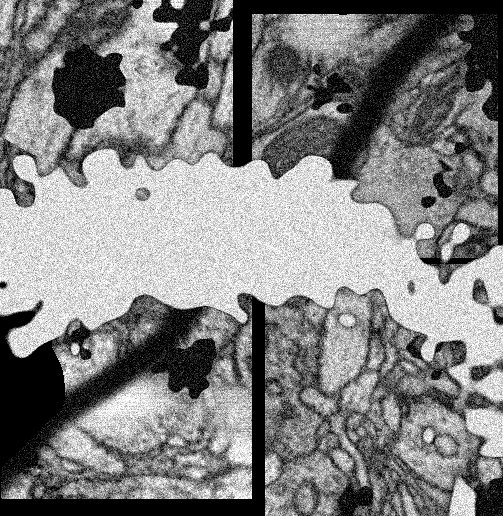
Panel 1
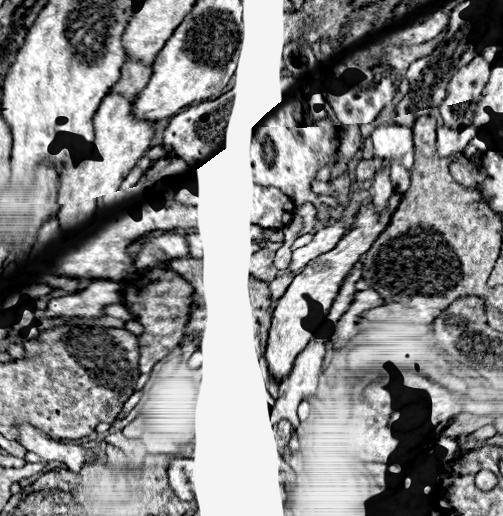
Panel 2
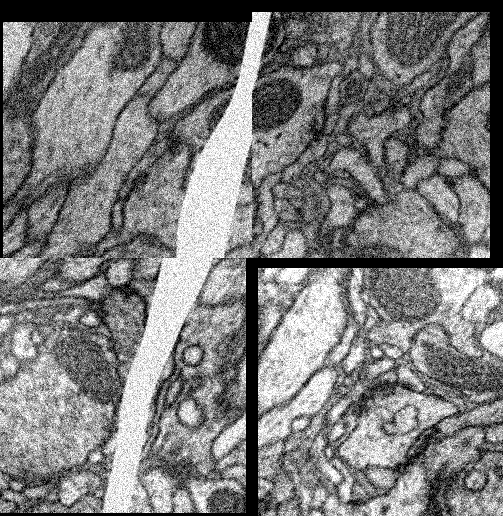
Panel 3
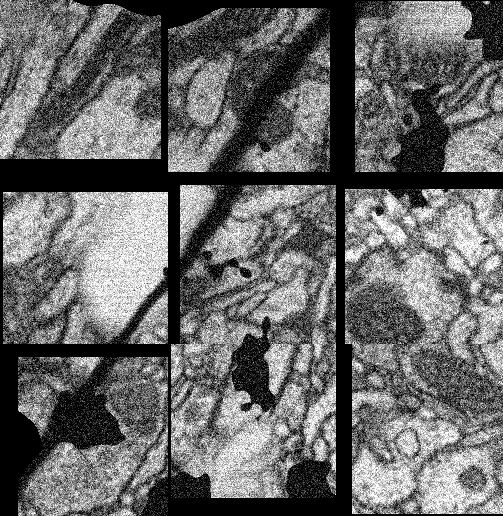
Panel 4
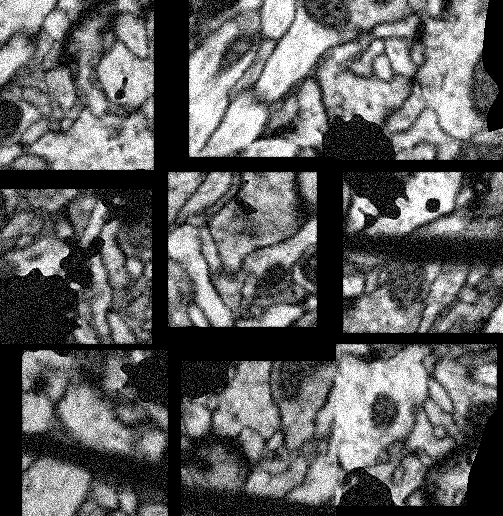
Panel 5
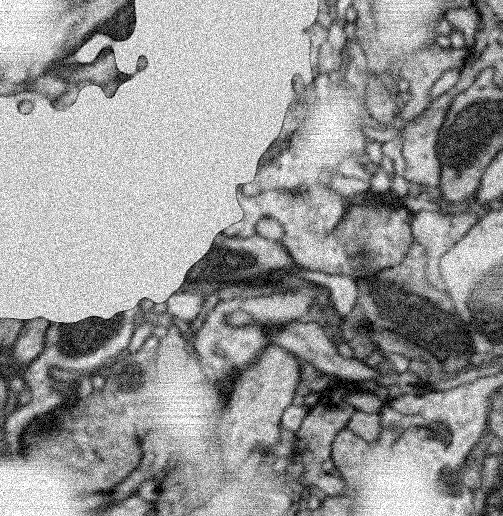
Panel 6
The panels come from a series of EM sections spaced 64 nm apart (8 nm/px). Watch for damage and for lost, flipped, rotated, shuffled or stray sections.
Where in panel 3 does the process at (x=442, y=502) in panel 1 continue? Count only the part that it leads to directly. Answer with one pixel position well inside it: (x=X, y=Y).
(x=384, y=478)

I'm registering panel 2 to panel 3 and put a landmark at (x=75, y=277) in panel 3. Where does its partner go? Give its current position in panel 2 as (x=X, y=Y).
(x=84, y=260)

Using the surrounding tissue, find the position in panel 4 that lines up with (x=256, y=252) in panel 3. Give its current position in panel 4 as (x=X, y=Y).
(x=262, y=283)

